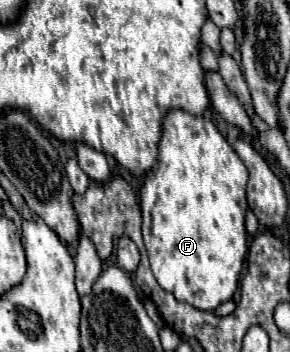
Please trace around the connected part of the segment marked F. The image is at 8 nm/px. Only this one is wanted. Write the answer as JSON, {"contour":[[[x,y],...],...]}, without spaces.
{"contour":[[[185,110],[167,112],[163,120],[163,136],[159,142],[157,170],[153,178],[145,180],[139,200],[143,214],[143,242],[149,254],[151,270],[159,286],[163,290],[171,290],[179,302],[211,312],[233,298],[243,260],[247,256],[245,184],[247,170],[243,168],[243,162],[211,120],[193,116]]]}

